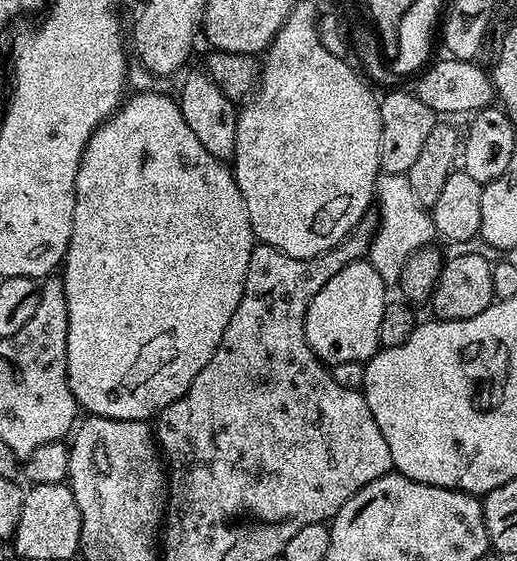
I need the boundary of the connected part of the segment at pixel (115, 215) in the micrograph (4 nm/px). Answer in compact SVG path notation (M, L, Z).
M160 92L131 94L109 119L106 119L90 134L90 140L82 154L80 169L76 173L72 237L66 250L64 270L61 272L60 278L64 285L66 300L68 301L68 357L66 358L66 380L72 389L74 399L78 403L79 408L81 408L83 412L91 415L99 415L100 417L108 417L109 419L119 419L120 421L136 421L137 419L141 419L143 421L150 421L158 416L168 405L172 405L172 401L179 399L181 395L190 388L192 381L196 381L196 373L200 373L200 369L204 369L204 365L208 365L208 361L212 361L212 353L216 353L216 345L220 345L220 341L224 337L224 329L228 329L228 321L232 321L232 313L236 313L236 305L240 305L240 297L244 293L244 281L248 273L248 257L252 257L252 249L254 246L256 246L254 230L248 221L246 202L240 193L238 183L234 179L233 170L231 170L223 160L212 157L212 153L208 153L208 149L204 149L204 145L200 145L200 140L196 137L196 133L192 133L192 129L188 129L188 121L184 121L184 113L178 108L177 98Z

